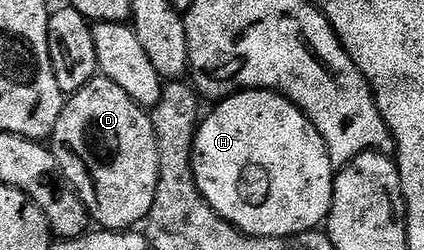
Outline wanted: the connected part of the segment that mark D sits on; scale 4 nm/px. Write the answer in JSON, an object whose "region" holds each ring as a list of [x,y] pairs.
{"region":[[[98,74],[87,82],[87,86],[83,86],[83,90],[72,93],[72,95],[66,99],[65,109],[59,114],[59,122],[55,126],[51,137],[51,151],[53,157],[59,162],[61,172],[65,175],[65,181],[77,191],[79,198],[85,203],[85,209],[89,212],[90,221],[92,221],[98,229],[124,232],[132,229],[134,226],[140,225],[142,221],[148,217],[151,206],[155,202],[155,190],[159,182],[159,150],[157,149],[157,139],[155,138],[155,130],[153,129],[152,115],[150,115],[146,109],[140,108],[139,105],[129,97],[127,90],[121,89],[120,86],[115,86],[115,82],[111,82],[105,76]]]}

